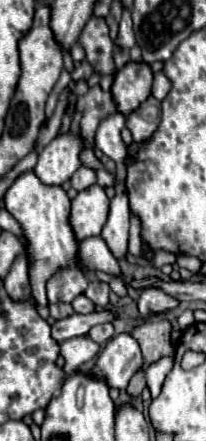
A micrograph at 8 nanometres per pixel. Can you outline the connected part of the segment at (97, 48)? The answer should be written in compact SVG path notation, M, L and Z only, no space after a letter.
M91 18L79 34L79 46L85 50L85 60L93 66L95 74L111 76L115 74L113 62L113 40L103 18Z

